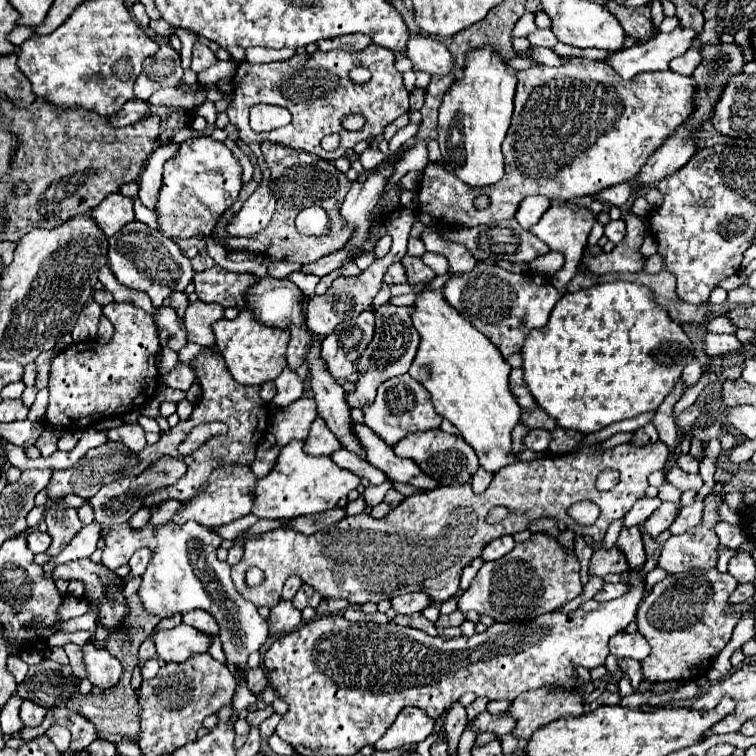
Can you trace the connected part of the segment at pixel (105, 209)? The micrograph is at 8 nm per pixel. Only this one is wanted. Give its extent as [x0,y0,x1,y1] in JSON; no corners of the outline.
[88,194,134,234]

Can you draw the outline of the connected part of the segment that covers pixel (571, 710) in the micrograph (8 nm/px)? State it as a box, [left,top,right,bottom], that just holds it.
[508,686,584,740]

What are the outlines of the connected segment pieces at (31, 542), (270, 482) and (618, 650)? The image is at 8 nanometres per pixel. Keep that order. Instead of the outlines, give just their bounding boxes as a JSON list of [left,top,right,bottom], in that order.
[[26,530,52,554],[252,440,360,518],[608,632,650,660]]

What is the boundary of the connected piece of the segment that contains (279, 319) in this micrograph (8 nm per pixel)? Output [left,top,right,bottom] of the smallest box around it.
[248,276,304,328]

